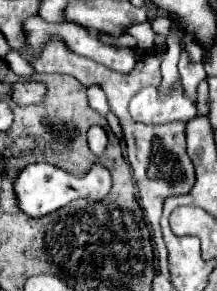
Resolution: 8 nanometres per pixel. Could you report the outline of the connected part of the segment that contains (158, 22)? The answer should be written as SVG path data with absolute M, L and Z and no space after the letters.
M153 17L153 19L149 19L149 23L151 23L151 29L155 29L157 33L161 33L161 35L169 35L169 27L171 27L171 21L167 19L167 17Z

